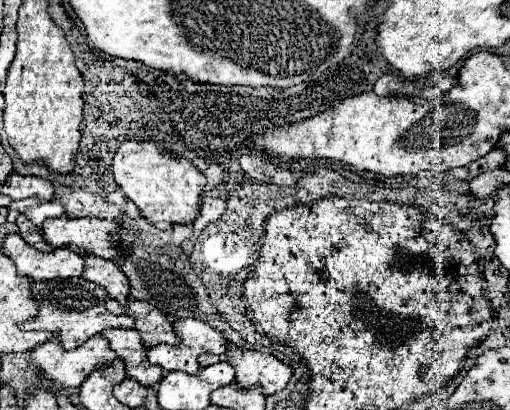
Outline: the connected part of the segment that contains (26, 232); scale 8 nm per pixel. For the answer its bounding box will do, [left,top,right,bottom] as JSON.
[16,215,54,253]

